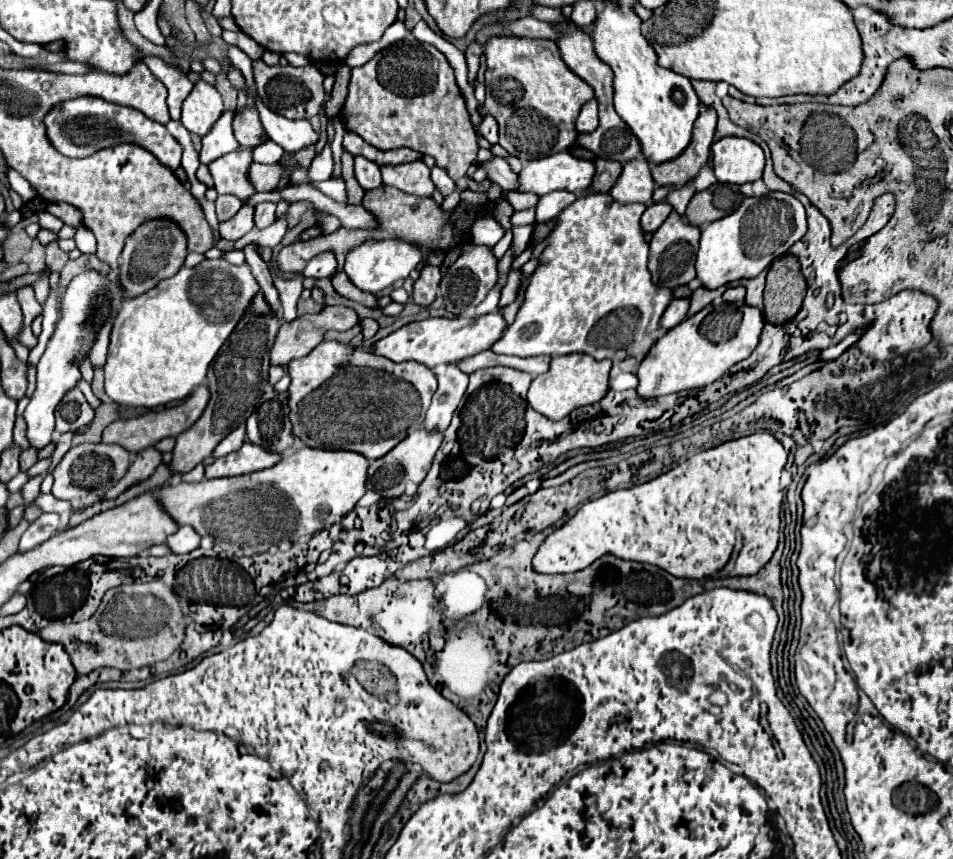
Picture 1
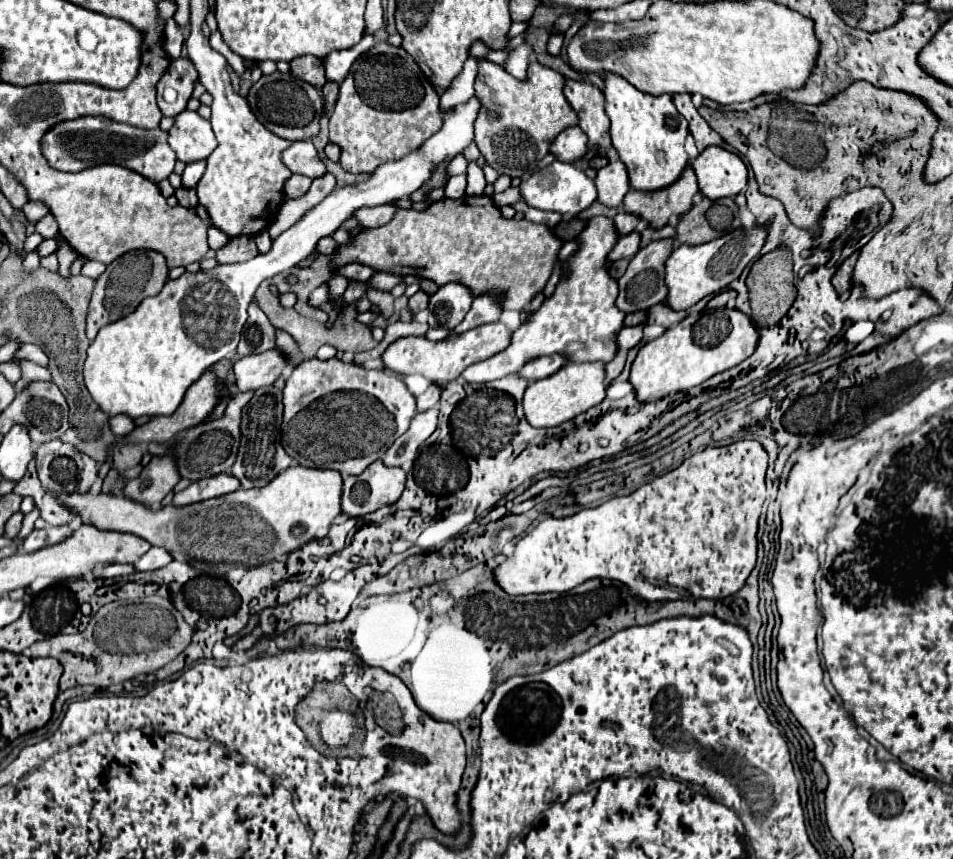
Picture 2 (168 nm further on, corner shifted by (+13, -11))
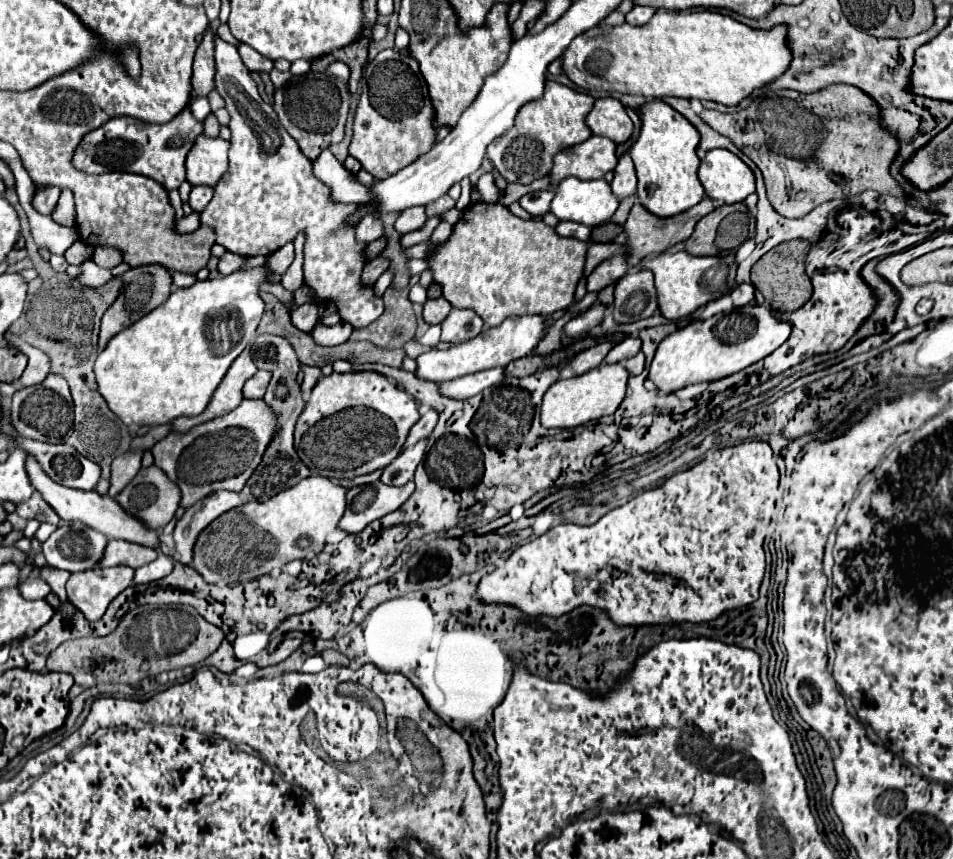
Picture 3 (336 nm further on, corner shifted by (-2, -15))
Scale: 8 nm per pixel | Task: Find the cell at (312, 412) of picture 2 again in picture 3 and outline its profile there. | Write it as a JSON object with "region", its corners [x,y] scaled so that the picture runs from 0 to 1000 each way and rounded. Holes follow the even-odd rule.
{"region":[[[378,432],[378,434],[348,434],[338,439],[338,444],[327,453],[325,467],[317,478],[311,492],[311,525],[319,541],[327,548],[327,553],[336,553],[342,558],[361,558],[390,551],[395,546],[411,539],[422,525],[424,511],[428,509],[430,497],[441,488],[439,469],[411,441],[407,444],[399,434]]]}

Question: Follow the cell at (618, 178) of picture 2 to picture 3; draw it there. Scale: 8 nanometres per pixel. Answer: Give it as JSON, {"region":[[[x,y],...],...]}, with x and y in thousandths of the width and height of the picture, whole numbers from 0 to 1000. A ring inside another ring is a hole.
{"region":[[[659,178],[651,180],[648,192],[644,194],[644,208],[640,215],[648,232],[655,232],[655,229],[667,225],[667,199],[665,199],[665,190]]]}

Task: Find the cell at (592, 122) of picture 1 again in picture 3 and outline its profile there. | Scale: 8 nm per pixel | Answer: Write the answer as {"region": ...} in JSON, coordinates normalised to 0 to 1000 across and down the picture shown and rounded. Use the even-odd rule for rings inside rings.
{"region":[[[619,159],[615,166],[592,173],[581,183],[577,199],[577,218],[583,218],[594,206],[607,206],[611,211],[632,208],[648,190],[646,166],[636,159]]]}

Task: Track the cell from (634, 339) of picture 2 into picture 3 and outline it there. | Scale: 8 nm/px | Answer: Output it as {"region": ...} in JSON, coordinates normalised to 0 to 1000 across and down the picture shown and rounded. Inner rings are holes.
{"region":[[[657,392],[655,397],[651,397],[638,413],[636,413],[636,423],[651,423],[655,418],[661,418],[665,416],[674,404],[674,397],[672,395],[663,395],[663,392]]]}

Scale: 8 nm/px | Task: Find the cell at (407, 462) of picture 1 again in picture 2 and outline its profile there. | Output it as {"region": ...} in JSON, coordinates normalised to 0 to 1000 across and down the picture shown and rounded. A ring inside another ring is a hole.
{"region":[[[398,534],[379,553],[362,555],[360,560],[360,597],[366,602],[381,602],[404,588],[412,588],[427,560],[427,548],[421,544],[406,544]]]}

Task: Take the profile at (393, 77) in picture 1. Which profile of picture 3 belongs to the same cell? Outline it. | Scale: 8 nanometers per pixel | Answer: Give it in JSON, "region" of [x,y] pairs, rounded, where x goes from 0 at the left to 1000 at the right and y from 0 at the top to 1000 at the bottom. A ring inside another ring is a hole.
{"region":[[[416,57],[399,59],[392,71],[382,78],[378,97],[380,111],[371,134],[367,180],[399,211],[434,190],[455,169],[458,150],[453,148],[453,120],[437,69],[420,64]]]}

